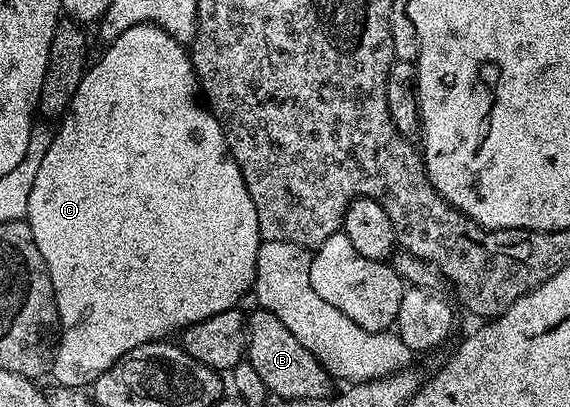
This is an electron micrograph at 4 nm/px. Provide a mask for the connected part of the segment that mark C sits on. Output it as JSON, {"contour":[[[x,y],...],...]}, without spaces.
{"contour":[[[149,23],[130,26],[130,30],[118,34],[118,38],[111,41],[105,48],[108,49],[101,54],[100,61],[97,64],[95,61],[85,71],[82,82],[78,82],[78,90],[71,102],[68,103],[68,111],[59,121],[59,124],[61,123],[60,129],[55,129],[50,146],[38,166],[38,175],[34,178],[34,190],[30,190],[30,202],[28,203],[28,215],[26,217],[30,230],[34,234],[34,242],[38,242],[38,250],[42,253],[42,258],[46,262],[46,270],[50,274],[50,282],[54,286],[54,298],[60,315],[60,342],[56,346],[56,357],[52,359],[50,376],[57,380],[55,383],[59,387],[79,388],[81,390],[91,386],[98,378],[98,374],[110,370],[110,366],[114,366],[114,362],[123,360],[124,355],[130,350],[134,350],[143,344],[163,341],[165,338],[171,337],[168,336],[171,332],[177,331],[176,333],[179,333],[181,330],[189,328],[190,325],[202,322],[214,314],[222,314],[226,310],[237,307],[241,303],[239,300],[247,292],[249,295],[250,289],[253,287],[256,278],[256,259],[262,243],[258,230],[258,210],[250,198],[250,190],[246,190],[246,182],[242,178],[242,170],[238,170],[238,162],[234,162],[234,158],[228,153],[228,143],[224,137],[222,126],[217,122],[212,109],[202,103],[202,93],[199,84],[196,83],[196,71],[192,69],[192,57],[189,49],[181,41],[174,39],[170,34],[166,34],[166,30],[162,30],[156,24]]]}

